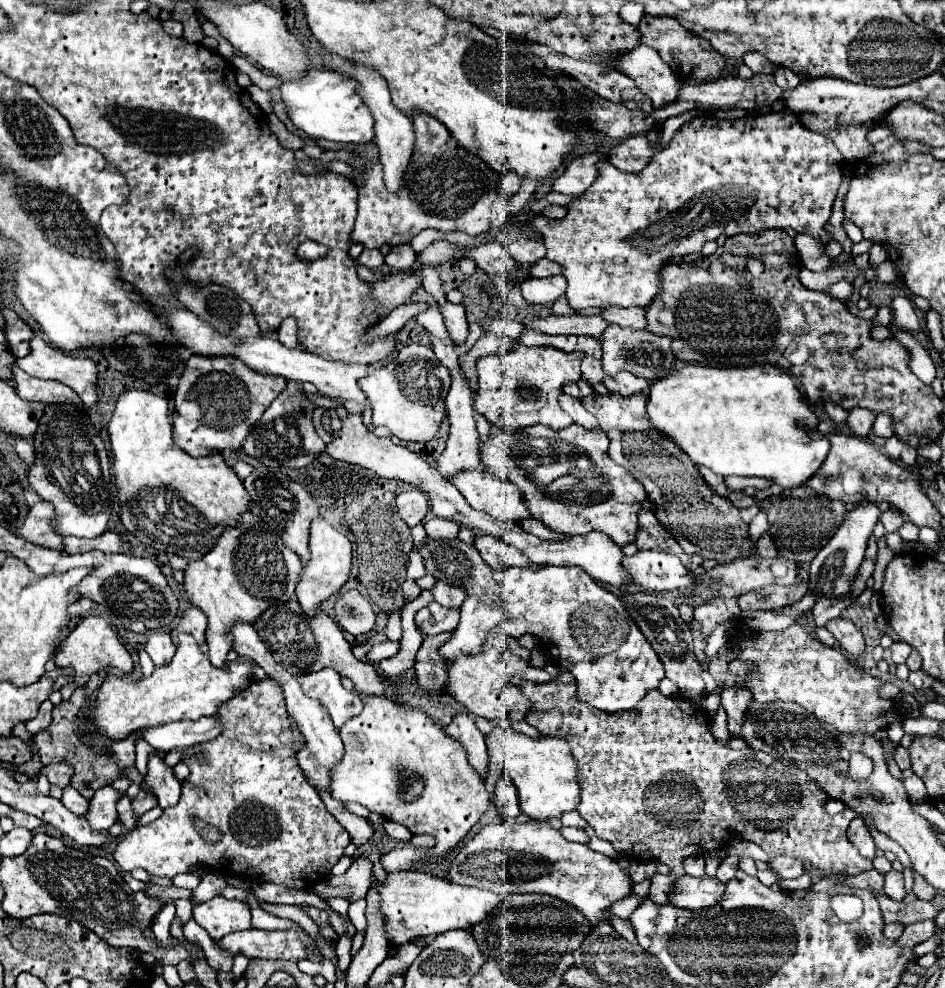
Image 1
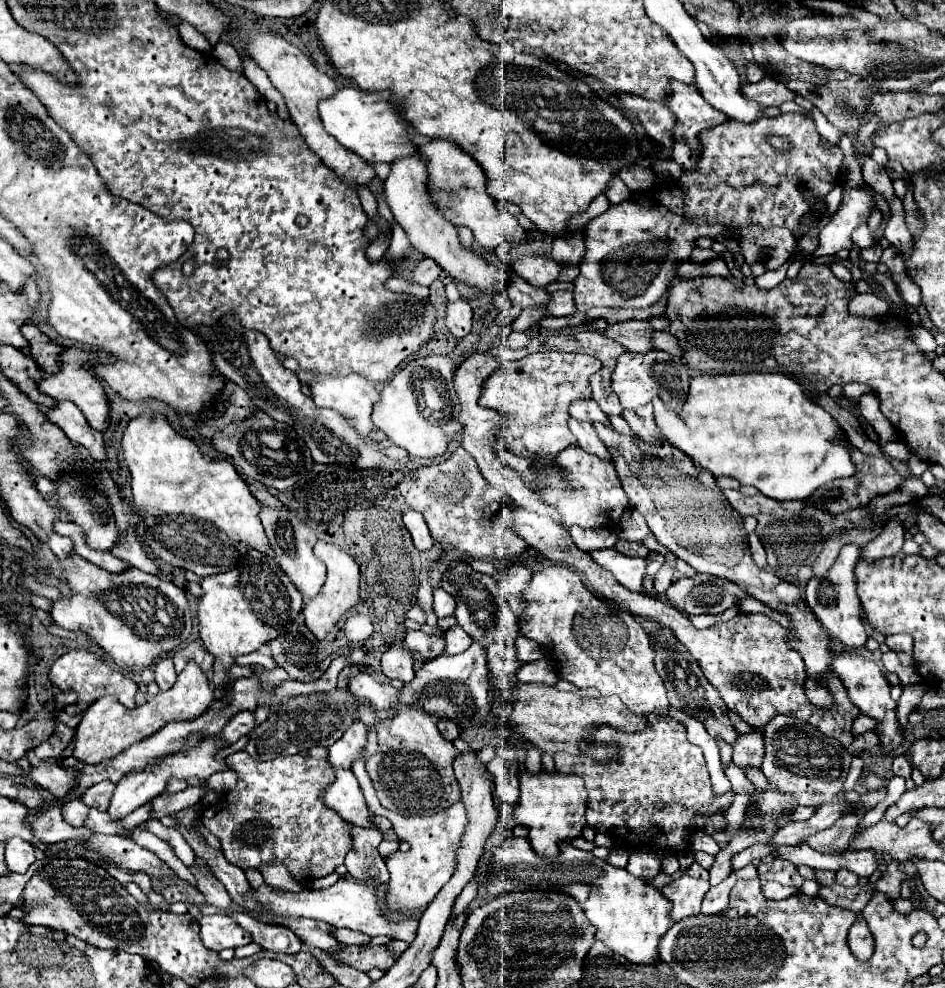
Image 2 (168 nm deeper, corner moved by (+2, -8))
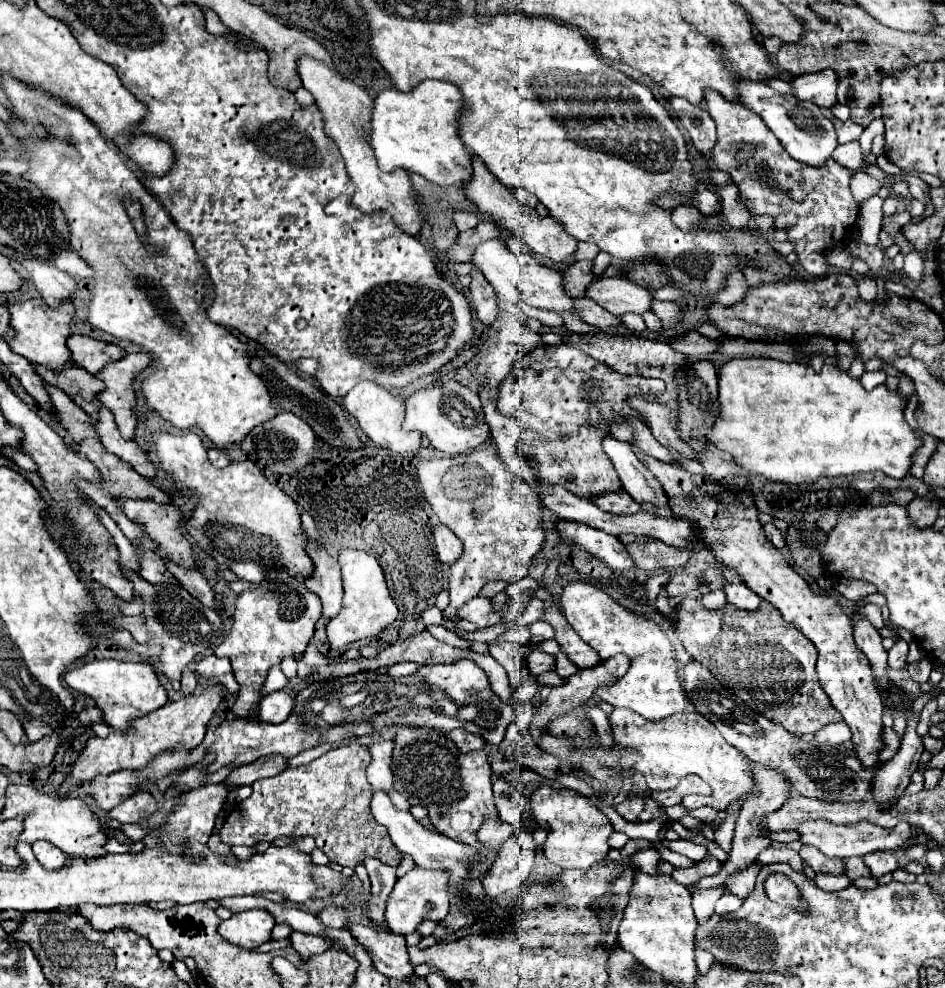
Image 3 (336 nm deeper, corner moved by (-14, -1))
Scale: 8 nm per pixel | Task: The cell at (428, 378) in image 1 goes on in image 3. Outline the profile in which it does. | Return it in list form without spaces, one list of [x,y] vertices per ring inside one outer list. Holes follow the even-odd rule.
[[[460,384],[456,386],[456,392],[448,392],[446,386],[442,386],[442,388],[422,388],[414,396],[410,396],[406,400],[404,428],[418,430],[430,440],[430,444],[436,450],[452,456],[468,454],[490,438],[490,426],[484,422],[478,394]]]

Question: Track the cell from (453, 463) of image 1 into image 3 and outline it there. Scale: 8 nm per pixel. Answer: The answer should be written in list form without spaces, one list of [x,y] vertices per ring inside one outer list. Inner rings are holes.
[[[472,450],[470,454],[456,458],[430,458],[418,462],[418,476],[422,482],[424,498],[430,502],[432,510],[464,544],[464,556],[450,568],[450,604],[442,612],[444,622],[456,624],[460,620],[458,610],[478,596],[484,584],[494,580],[504,580],[506,584],[518,582],[528,574],[532,558],[542,548],[546,534],[542,530],[542,510],[538,494],[518,476],[514,476],[504,462],[490,450]]]

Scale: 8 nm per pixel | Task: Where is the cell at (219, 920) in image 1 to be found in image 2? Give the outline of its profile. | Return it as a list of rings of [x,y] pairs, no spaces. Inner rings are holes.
[[[202,915],[198,919],[200,925],[200,937],[204,941],[204,947],[212,951],[222,949],[236,949],[240,945],[252,943],[248,931],[244,931],[232,917],[228,915]]]

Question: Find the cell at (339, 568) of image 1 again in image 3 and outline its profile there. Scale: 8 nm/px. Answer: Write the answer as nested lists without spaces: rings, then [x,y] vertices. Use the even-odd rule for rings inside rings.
[[[342,550],[338,554],[338,562],[342,566],[342,580],[344,580],[344,608],[340,616],[332,618],[332,622],[328,622],[326,626],[326,634],[332,650],[362,638],[378,636],[398,616],[398,608],[388,592],[384,572],[374,556],[358,550]]]

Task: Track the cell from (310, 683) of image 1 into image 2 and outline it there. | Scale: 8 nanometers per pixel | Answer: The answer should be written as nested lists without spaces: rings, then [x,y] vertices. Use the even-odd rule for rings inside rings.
[[[356,719],[344,733],[342,737],[328,747],[328,759],[330,763],[336,763],[338,767],[348,767],[354,757],[360,757],[360,751],[364,749],[366,743],[366,725]]]

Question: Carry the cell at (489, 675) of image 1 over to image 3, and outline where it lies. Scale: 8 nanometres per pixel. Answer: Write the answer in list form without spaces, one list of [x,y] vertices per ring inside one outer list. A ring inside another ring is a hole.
[[[614,708],[608,720],[614,728],[616,742],[622,744],[622,750],[626,746],[636,746],[636,750],[644,756],[644,762],[638,762],[638,770],[646,776],[646,782],[652,790],[672,790],[686,774],[698,774],[712,786],[712,800],[716,798],[718,810],[750,798],[754,788],[754,774],[746,768],[744,754],[728,744],[714,722],[696,710],[684,710],[676,716],[652,722],[632,710]]]

